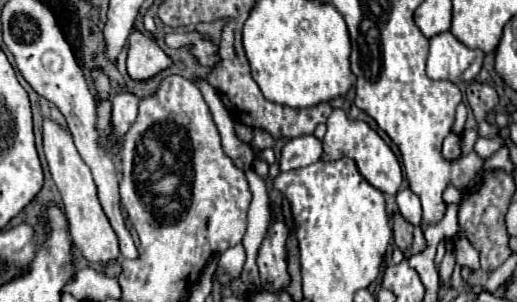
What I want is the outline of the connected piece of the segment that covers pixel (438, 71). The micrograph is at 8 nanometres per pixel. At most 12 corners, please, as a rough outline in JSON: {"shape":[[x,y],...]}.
{"shape":[[451,32],[433,36],[427,76],[471,82],[483,52],[467,48]]}

